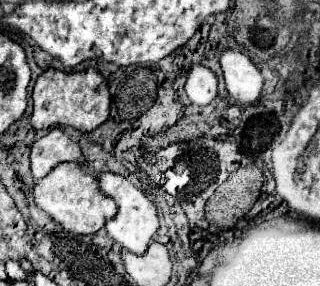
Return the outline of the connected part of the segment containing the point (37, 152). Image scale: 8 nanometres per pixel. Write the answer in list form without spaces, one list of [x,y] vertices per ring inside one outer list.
[[[58,127],[50,129],[44,137],[40,137],[30,147],[30,169],[36,181],[48,175],[58,163],[64,163],[64,161],[74,161],[82,165],[84,157],[80,153],[80,147]]]

